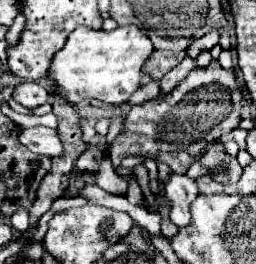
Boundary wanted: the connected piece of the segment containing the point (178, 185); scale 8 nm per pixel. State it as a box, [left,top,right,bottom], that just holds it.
[165,172,197,226]

